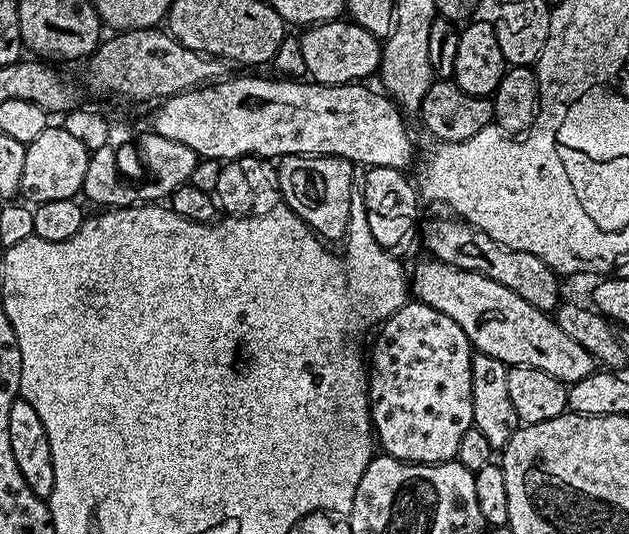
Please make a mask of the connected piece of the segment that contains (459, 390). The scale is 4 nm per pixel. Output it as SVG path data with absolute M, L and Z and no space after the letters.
M415 299L384 318L379 329L380 334L372 345L372 358L369 356L366 361L368 410L379 448L381 445L389 457L415 465L455 461L462 435L474 427L474 403L470 395L470 363L474 350L466 339L466 331L462 331L454 319L442 315L442 311L434 311L434 307L426 307L426 303Z

